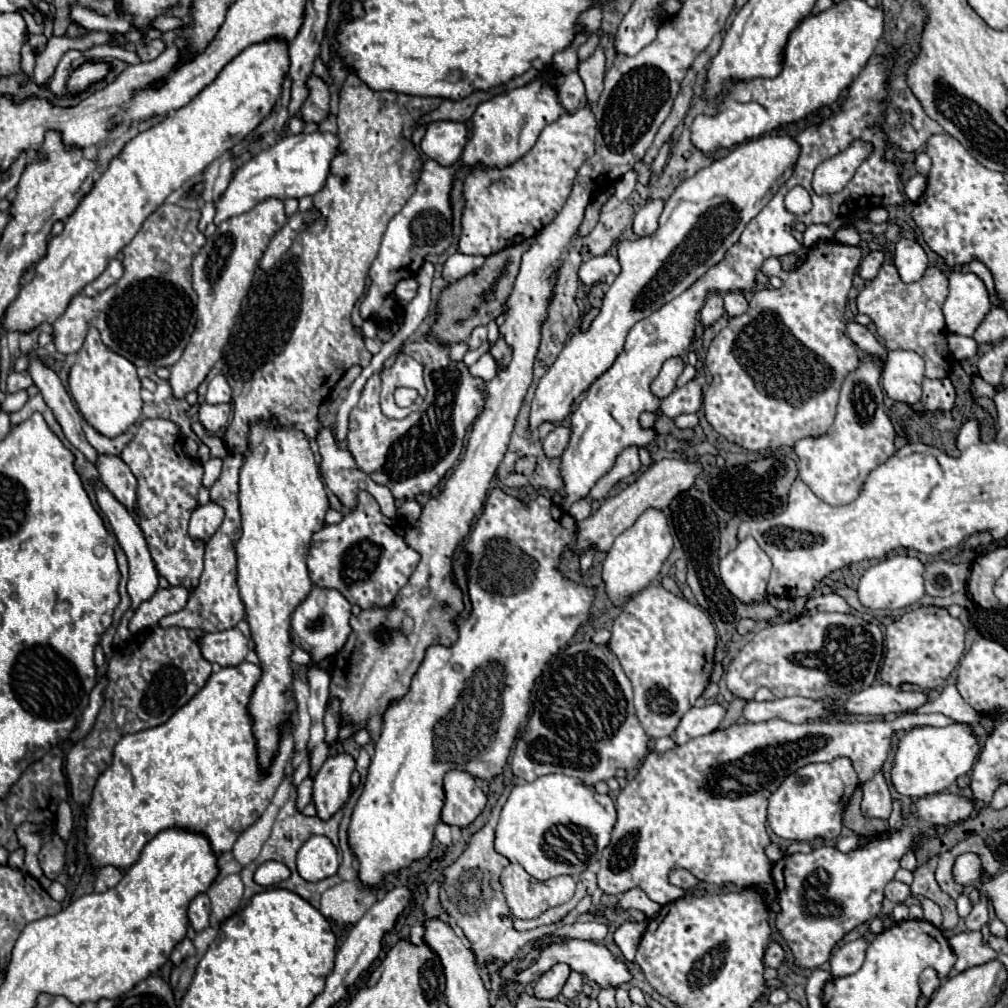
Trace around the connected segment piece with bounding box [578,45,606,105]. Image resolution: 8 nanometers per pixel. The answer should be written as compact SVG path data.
M598 45L594 49L594 53L578 65L578 73L586 85L586 97L588 97L590 105L594 105L602 93L602 79L604 79L604 71L606 71L604 63L606 63L604 49Z

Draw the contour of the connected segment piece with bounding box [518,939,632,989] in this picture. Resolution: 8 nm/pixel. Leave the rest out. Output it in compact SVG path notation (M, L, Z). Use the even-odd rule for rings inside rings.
M572 939L572 941L566 941L566 943L550 943L548 947L542 949L540 957L526 969L518 975L518 983L522 985L530 985L534 981L538 981L550 967L554 967L556 963L566 963L570 965L572 971L578 971L580 975L584 975L586 979L590 979L592 983L596 983L600 989L618 989L620 985L626 985L632 981L632 973L628 969L626 963L618 961L614 957L614 953L606 947L606 945L596 945L592 941L578 941L578 939Z

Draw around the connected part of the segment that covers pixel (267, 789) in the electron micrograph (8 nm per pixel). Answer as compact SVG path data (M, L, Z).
M248 661L234 667L222 667L218 673L212 673L198 695L180 707L166 723L154 729L124 735L116 743L114 761L96 781L92 801L86 809L86 849L94 865L114 865L118 869L128 869L138 861L142 847L156 833L168 827L204 833L210 839L212 851L220 855L230 851L238 835L264 813L274 791L284 779L284 769L294 753L294 723L290 719L284 721L278 753L272 757L268 769L260 767L256 739L252 735L252 715L248 711L252 691L260 677L262 669Z

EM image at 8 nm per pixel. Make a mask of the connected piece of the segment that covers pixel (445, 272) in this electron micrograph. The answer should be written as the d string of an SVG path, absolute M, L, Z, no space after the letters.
M454 253L454 255L450 255L450 257L446 259L444 269L442 269L442 277L444 277L444 281L454 283L454 281L462 279L464 275L468 275L468 273L476 271L478 267L482 267L482 263L484 263L484 261L486 261L486 259L484 259L482 255L472 257L472 255Z

